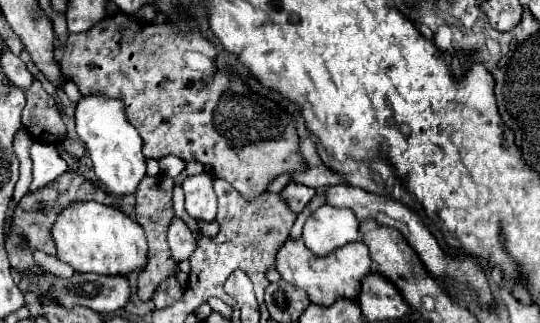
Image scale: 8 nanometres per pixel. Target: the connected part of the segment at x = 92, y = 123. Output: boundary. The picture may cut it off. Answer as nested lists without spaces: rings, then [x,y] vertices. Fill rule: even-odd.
[[[82,97],[76,107],[76,133],[86,145],[86,153],[94,163],[94,173],[108,193],[134,195],[146,175],[146,157],[142,155],[138,131],[124,117],[122,103],[104,97]]]

